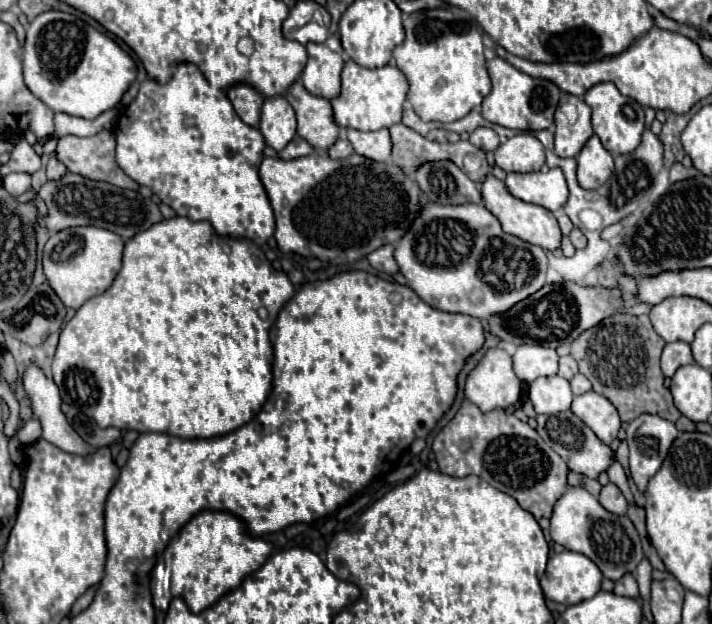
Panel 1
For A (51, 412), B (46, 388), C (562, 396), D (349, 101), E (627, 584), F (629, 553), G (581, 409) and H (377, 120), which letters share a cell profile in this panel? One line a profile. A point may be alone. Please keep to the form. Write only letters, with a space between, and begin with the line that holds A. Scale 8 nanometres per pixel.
A B
C
D H
E
F
G

